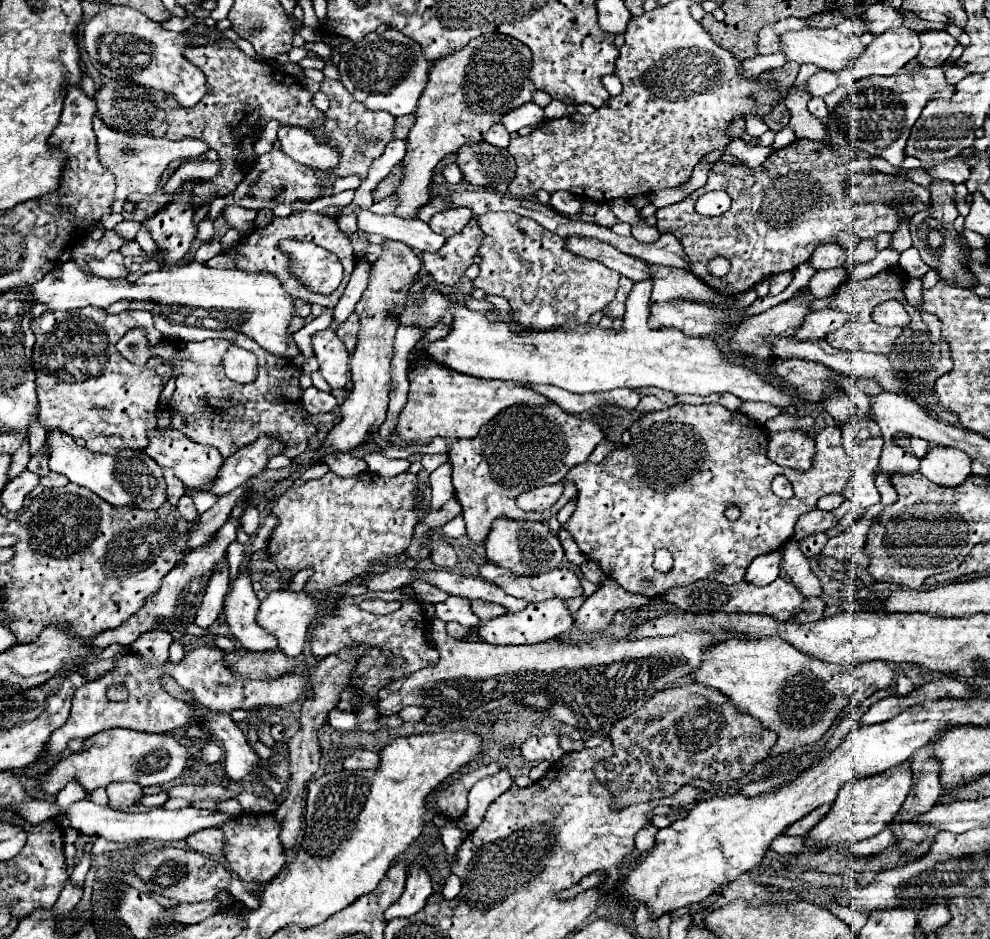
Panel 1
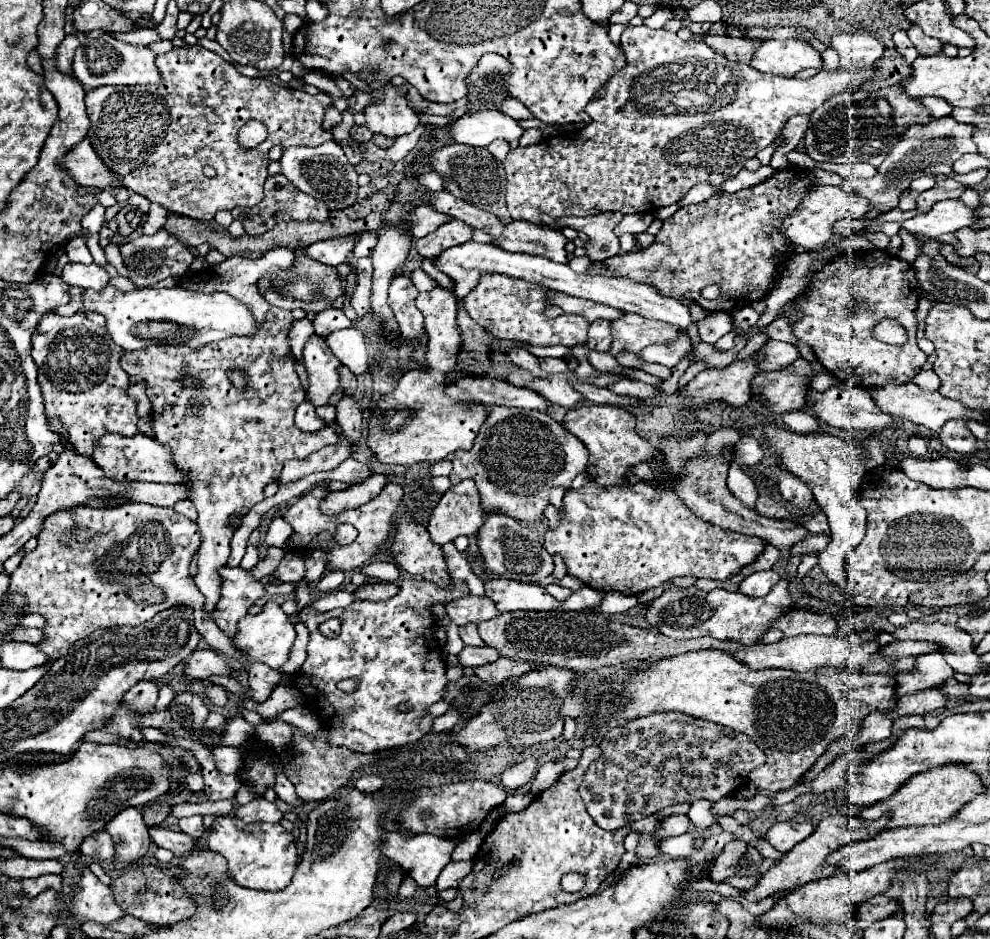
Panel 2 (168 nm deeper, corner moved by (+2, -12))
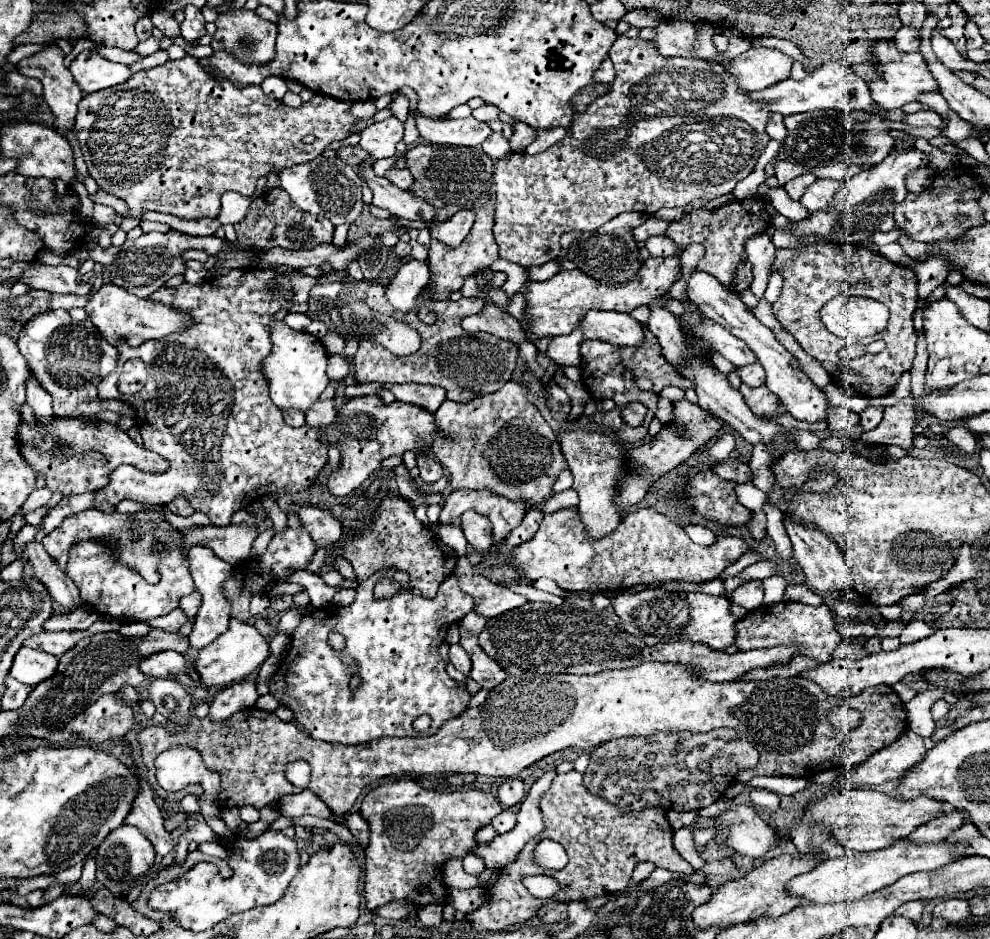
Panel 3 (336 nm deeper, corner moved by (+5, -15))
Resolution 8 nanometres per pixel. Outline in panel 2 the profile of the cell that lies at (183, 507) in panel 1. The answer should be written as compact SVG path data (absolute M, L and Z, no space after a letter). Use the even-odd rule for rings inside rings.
M179 500L179 504L175 504L173 510L179 512L179 514L183 514L183 516L187 516L189 520L197 520L197 510L195 510L195 506L193 506L191 500Z

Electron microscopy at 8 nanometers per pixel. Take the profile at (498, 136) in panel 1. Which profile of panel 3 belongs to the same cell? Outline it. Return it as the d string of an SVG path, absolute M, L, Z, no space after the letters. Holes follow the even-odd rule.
M492 133L484 143L482 149L488 157L492 159L502 159L508 151L510 151L510 143L506 141L506 137L502 133Z

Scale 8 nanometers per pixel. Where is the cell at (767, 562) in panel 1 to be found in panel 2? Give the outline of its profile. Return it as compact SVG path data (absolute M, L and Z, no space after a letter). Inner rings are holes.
M765 570L765 572L755 572L751 576L747 576L741 582L741 594L745 596L767 596L773 588L773 584L777 584L781 580L781 576L773 570Z

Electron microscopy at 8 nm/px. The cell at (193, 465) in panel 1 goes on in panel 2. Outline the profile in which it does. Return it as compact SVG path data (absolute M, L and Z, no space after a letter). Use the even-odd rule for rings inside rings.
M107 434L101 436L95 444L95 450L91 454L91 460L105 472L107 478L117 482L161 482L161 484L177 484L183 482L187 476L179 472L171 462L171 450L155 438L149 438L145 434L135 434L131 438L119 436L119 434Z

